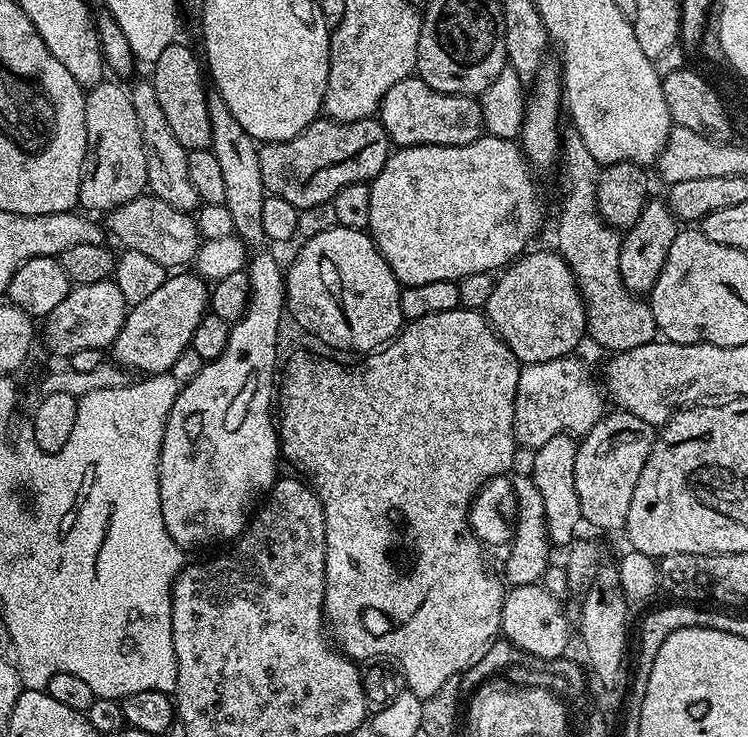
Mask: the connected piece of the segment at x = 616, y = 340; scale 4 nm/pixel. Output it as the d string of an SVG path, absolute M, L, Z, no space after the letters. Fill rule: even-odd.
M574 130L563 133L562 156L563 159L564 156L568 159L568 181L564 184L564 209L560 212L560 225L556 228L556 240L560 243L558 251L570 266L580 291L580 297L584 299L584 309L588 319L587 335L590 340L592 336L594 343L601 344L604 348L612 348L608 350L623 350L651 344L658 336L651 303L626 290L618 270L621 233L615 228L608 227L603 218L596 213L596 178L600 174L601 165L597 164L590 150L586 150L586 142L582 142L582 138Z

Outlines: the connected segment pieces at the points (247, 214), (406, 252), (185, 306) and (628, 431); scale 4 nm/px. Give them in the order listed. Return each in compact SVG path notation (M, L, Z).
M215 90L206 91L206 110L210 110L210 132L212 134L212 153L218 158L222 169L222 179L226 186L226 198L223 205L228 207L233 218L235 235L245 242L265 239L262 230L262 202L266 189L262 182L262 166L258 166L260 150L258 141L230 114L230 106Z
M483 135L469 144L415 144L409 148L397 147L389 155L386 166L368 184L370 190L370 222L367 231L378 246L382 258L390 266L401 285L421 284L422 282L460 281L466 274L479 272L495 273L513 263L529 247L528 231L536 224L536 188L528 181L530 164L522 155L519 143L502 136Z
M180 270L169 275L150 298L127 309L124 324L110 346L120 368L144 372L140 374L168 374L178 354L190 347L198 322L209 311L210 288L199 275L189 272Z
M612 410L602 417L593 428L585 434L576 445L576 461L574 462L574 486L578 490L578 502L580 503L580 515L583 523L593 524L596 528L602 528L606 532L620 532L626 522L626 514L630 514L630 498L634 498L634 486L638 486L638 474L642 474L642 466L646 466L646 458L652 449L652 443L656 441L656 432L642 418L638 418L632 412Z

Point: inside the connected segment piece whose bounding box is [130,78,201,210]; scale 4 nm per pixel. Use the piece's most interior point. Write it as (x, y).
(169, 180)

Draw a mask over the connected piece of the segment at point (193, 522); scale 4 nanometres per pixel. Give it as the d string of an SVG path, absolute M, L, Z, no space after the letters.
M260 256L255 260L256 257L246 268L250 290L252 291L252 299L248 302L248 308L244 312L244 317L231 325L232 333L226 344L226 350L222 352L218 359L205 363L204 369L198 374L198 378L194 378L190 383L181 387L166 422L164 441L160 447L160 501L162 502L162 518L166 522L166 530L170 534L170 538L174 538L176 545L185 550L196 548L199 544L208 544L211 540L235 541L243 533L244 529L248 527L250 513L253 511L254 505L271 489L272 485L278 479L276 459L279 461L282 453L278 439L278 428L274 423L273 413L271 416L268 411L271 408L273 411L274 408L274 381L278 376L278 364L276 368L276 344L278 345L278 341L280 340L280 325L286 316L284 272L268 256Z

